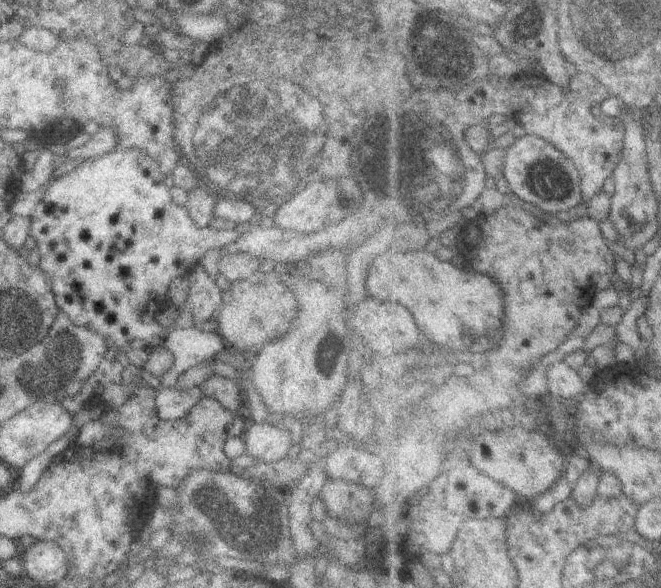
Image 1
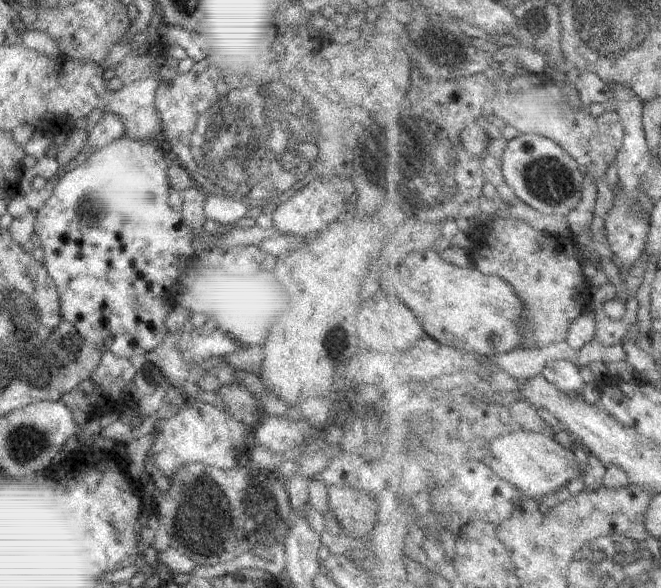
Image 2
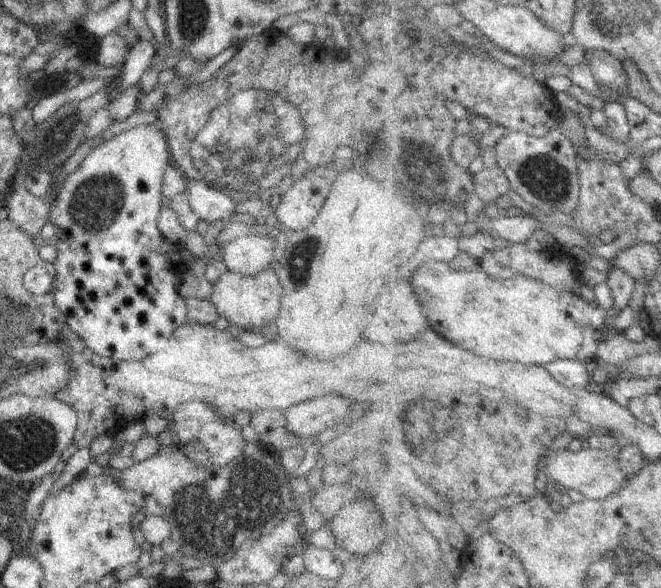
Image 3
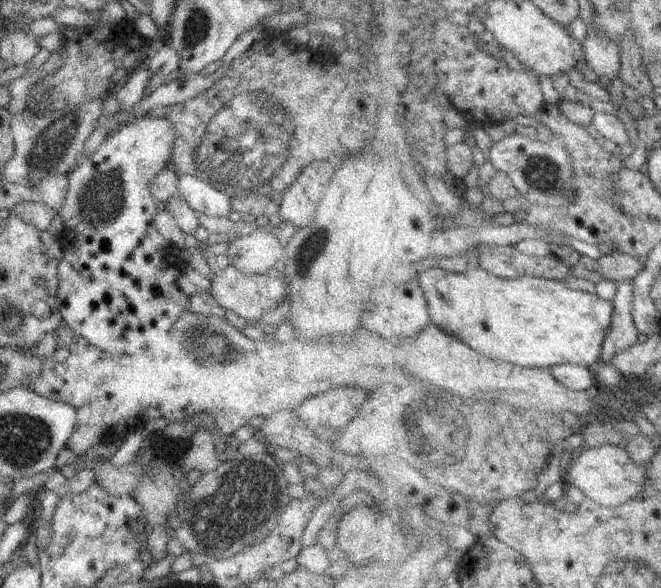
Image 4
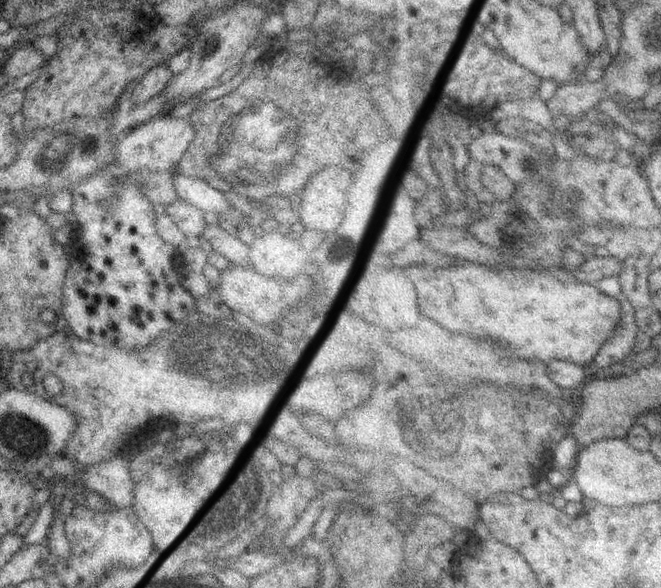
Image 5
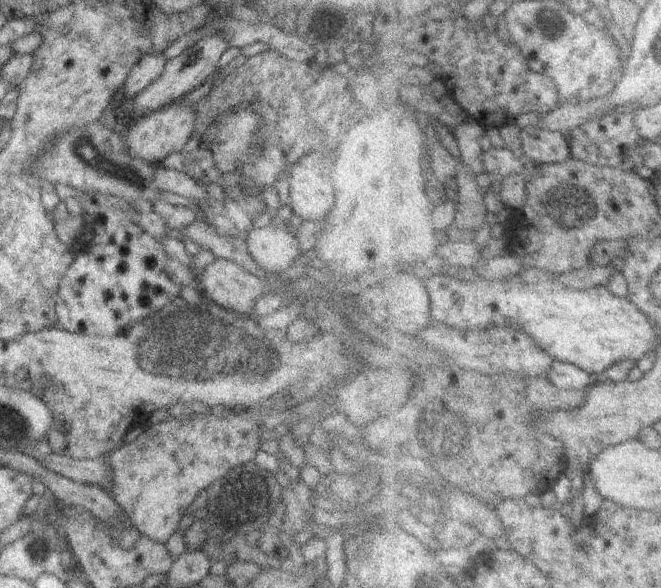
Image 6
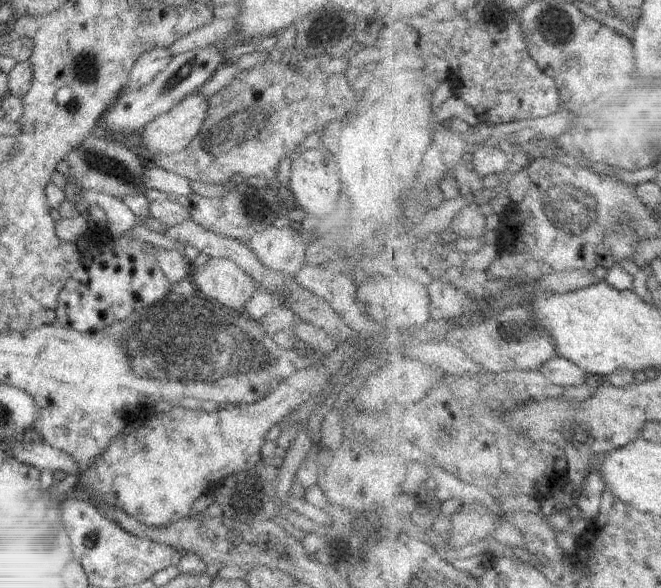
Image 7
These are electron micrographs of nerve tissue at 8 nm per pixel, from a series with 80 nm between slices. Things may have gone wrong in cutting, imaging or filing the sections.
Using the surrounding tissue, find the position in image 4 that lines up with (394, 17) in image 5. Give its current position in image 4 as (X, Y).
(382, 10)

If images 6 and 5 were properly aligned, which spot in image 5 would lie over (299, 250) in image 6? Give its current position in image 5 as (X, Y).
(315, 260)

